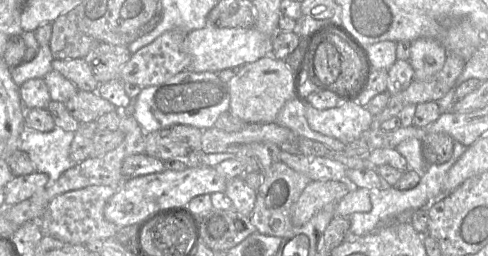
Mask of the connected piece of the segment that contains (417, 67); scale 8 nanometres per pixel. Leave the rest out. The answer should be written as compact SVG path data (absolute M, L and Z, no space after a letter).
M419 38L411 42L409 62L414 70L414 79L426 81L444 66L447 50L437 40Z

